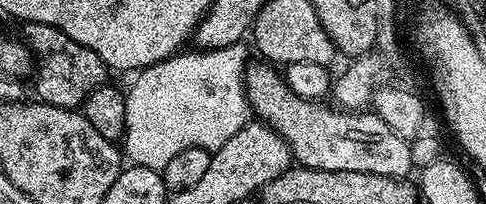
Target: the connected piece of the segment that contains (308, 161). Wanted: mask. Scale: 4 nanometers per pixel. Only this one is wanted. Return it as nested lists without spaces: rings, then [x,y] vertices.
[[[255,60],[246,67],[244,91],[247,94],[250,113],[258,121],[266,122],[274,128],[291,148],[291,157],[300,166],[328,170],[329,172],[369,172],[377,176],[406,179],[413,170],[408,139],[402,138],[385,124],[375,112],[356,112],[326,106],[326,101],[310,102],[297,96],[287,87],[287,81],[274,65],[263,60]]]

